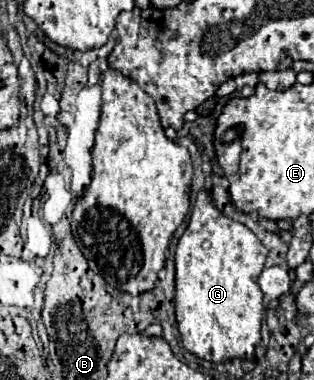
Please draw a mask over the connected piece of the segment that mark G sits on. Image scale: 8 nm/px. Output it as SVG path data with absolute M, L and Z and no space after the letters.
M206 189L198 191L188 229L176 247L176 321L182 337L182 345L196 357L212 363L222 363L228 359L250 359L256 345L260 343L260 327L265 314L262 291L258 287L258 277L262 273L268 249L262 241L242 223L228 219L210 199Z

